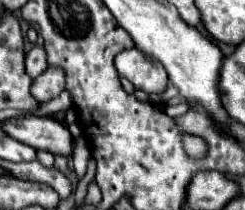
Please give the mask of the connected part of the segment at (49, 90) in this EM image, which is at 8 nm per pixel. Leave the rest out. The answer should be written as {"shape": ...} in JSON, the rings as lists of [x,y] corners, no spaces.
{"shape":[[[48,67],[32,81],[32,97],[36,101],[50,101],[64,91],[64,73],[58,67]]]}

